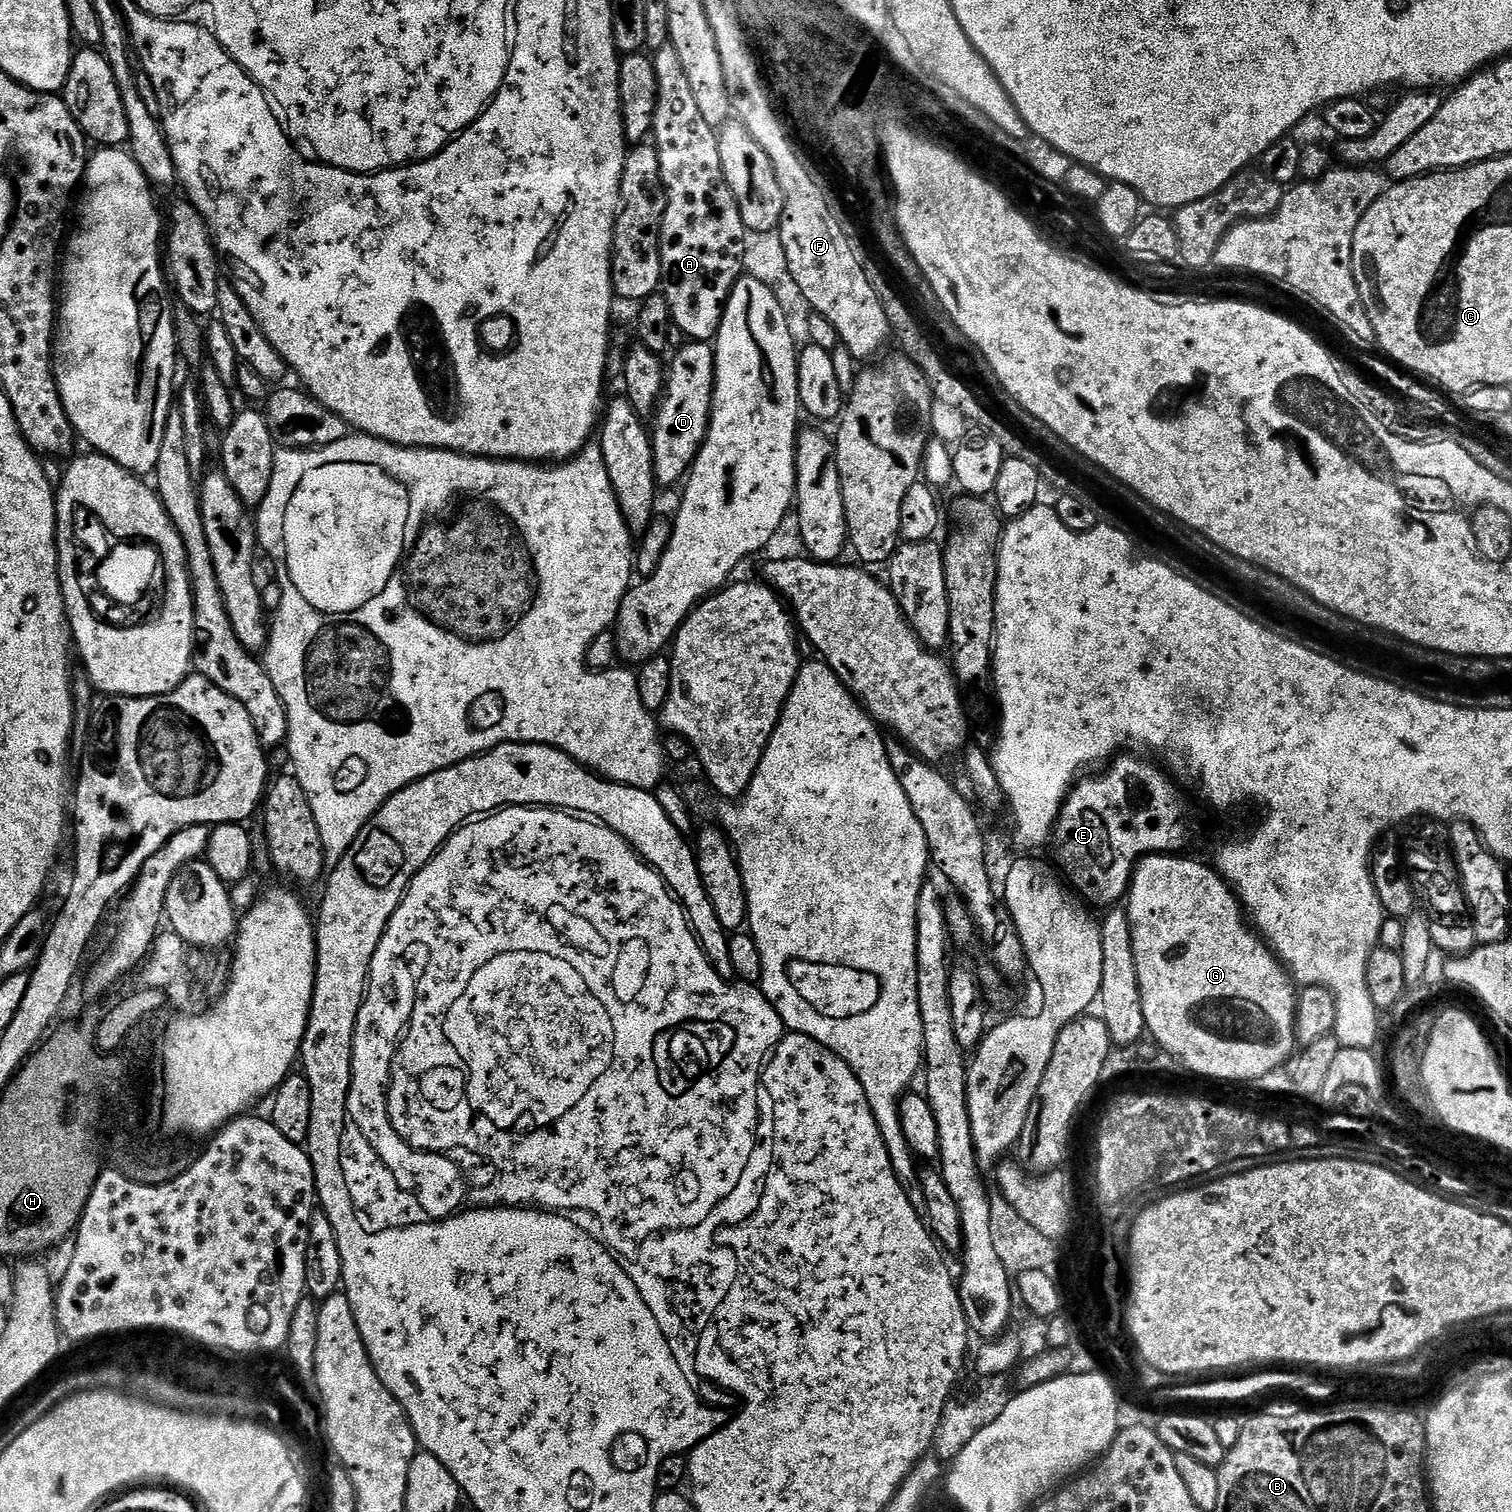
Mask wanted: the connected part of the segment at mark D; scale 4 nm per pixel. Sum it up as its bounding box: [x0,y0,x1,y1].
[650,342,716,489]

